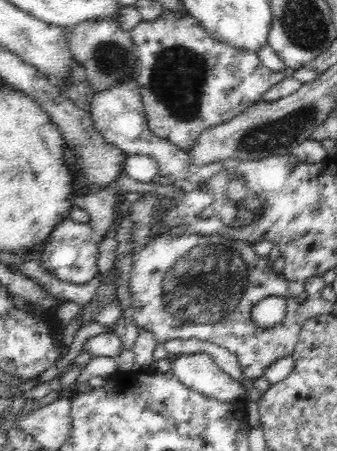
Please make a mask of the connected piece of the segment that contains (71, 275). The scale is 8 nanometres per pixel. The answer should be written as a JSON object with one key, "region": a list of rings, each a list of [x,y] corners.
{"region":[[[64,218],[52,227],[47,237],[39,244],[24,249],[21,256],[25,260],[37,260],[44,272],[49,272],[60,282],[80,284],[90,280],[98,270],[96,257],[98,254],[98,243],[94,241],[93,230],[90,224],[73,221],[72,218]]]}

